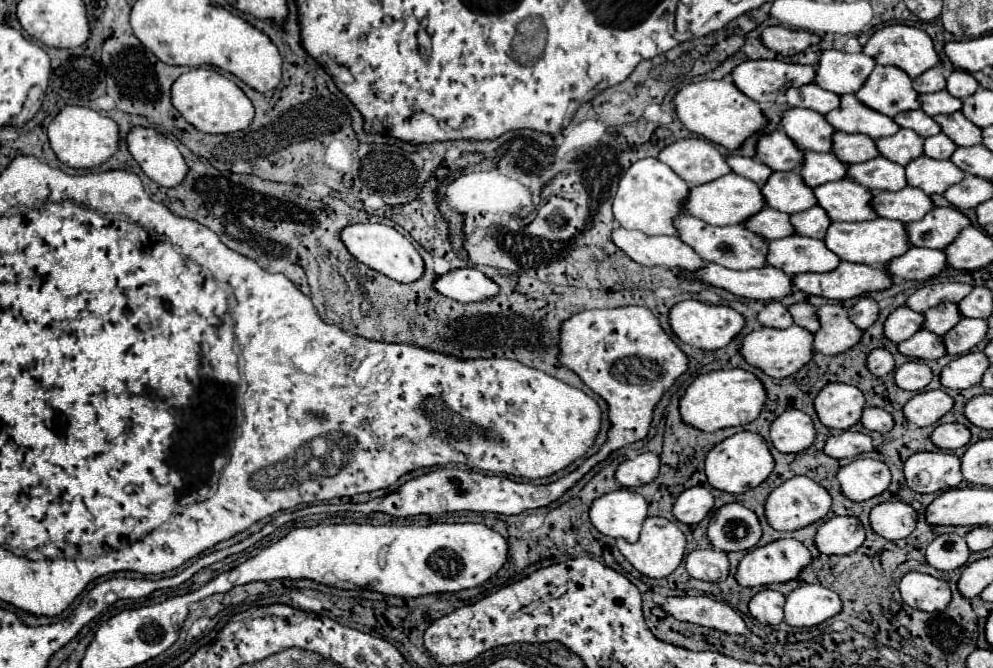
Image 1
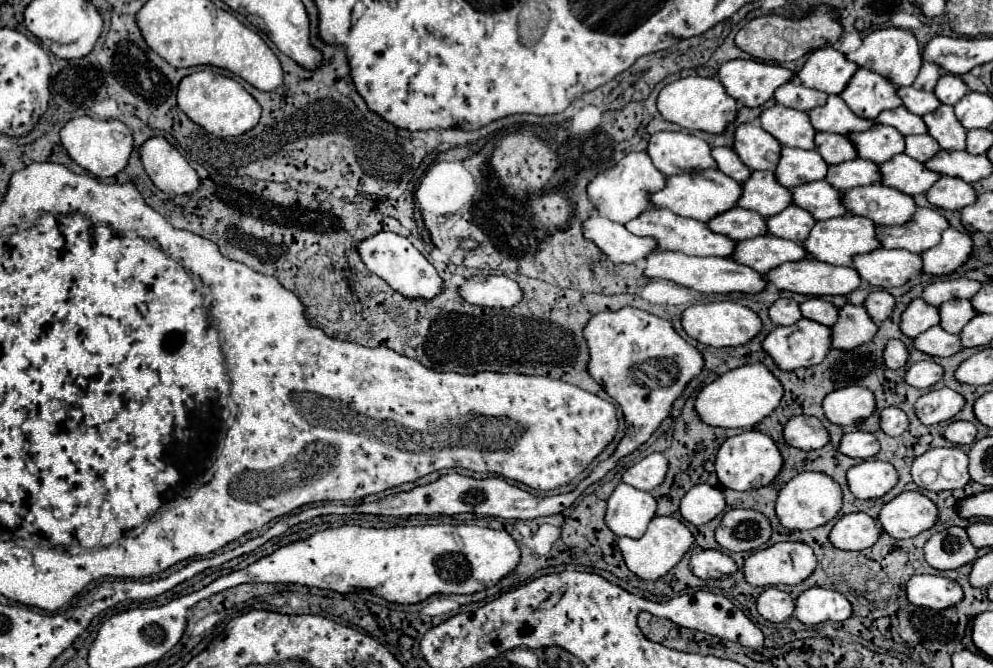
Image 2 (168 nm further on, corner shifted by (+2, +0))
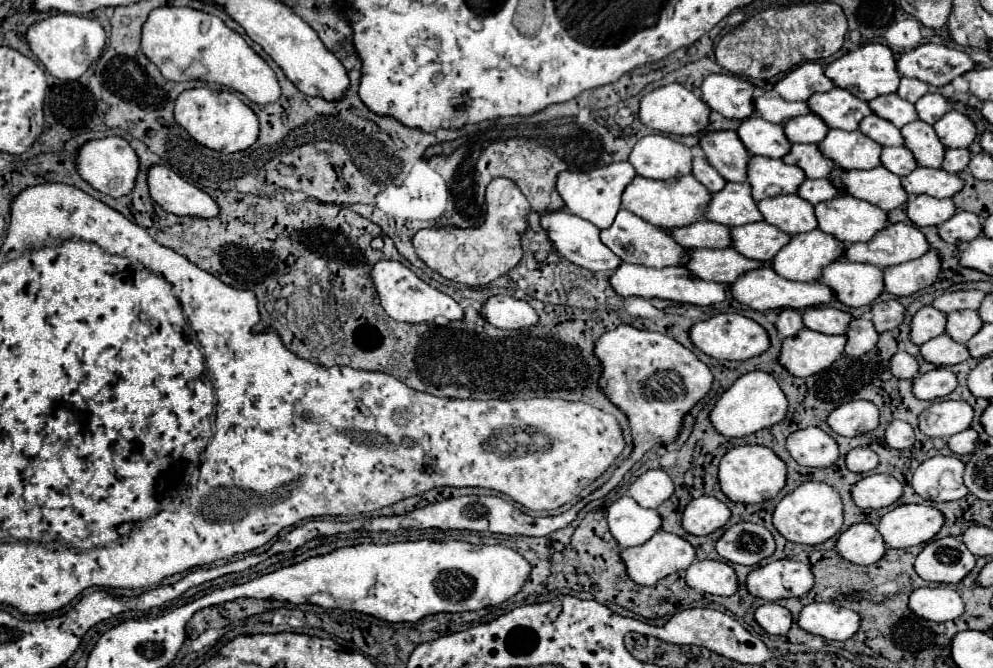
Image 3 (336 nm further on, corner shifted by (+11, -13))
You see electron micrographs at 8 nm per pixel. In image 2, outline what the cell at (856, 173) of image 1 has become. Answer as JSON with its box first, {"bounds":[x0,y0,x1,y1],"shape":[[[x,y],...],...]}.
{"bounds":[826,158,882,192],"shape":[[[856,158],[850,162],[842,162],[828,168],[826,182],[830,182],[834,188],[846,192],[858,186],[870,186],[882,182],[882,174],[876,162]]]}

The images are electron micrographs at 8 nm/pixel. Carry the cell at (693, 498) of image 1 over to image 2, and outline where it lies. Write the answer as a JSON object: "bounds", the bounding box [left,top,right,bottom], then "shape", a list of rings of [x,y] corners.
{"bounds":[680,484,726,526],"shape":[[[698,484],[694,486],[694,490],[686,492],[686,498],[682,498],[680,514],[690,524],[700,526],[718,516],[724,510],[724,506],[726,502],[718,488],[710,484]]]}

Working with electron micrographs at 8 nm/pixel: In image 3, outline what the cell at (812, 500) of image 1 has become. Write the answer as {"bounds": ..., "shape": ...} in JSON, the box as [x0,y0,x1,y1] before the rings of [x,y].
{"bounds":[773,481,843,545],"shape":[[[805,481],[793,493],[785,495],[777,503],[775,513],[773,513],[773,525],[791,543],[819,545],[819,543],[827,541],[827,539],[831,539],[833,535],[837,535],[841,525],[843,525],[843,503],[841,503],[841,497],[827,483]]]}

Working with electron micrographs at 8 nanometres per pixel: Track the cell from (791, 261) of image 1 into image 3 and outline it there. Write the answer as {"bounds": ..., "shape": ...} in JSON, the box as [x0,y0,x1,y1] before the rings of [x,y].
{"bounds":[685,247,761,285],"shape":[[[733,247],[691,249],[689,263],[685,265],[685,269],[689,269],[699,279],[717,281],[717,283],[725,283],[725,285],[731,285],[741,273],[751,271],[755,267],[761,267],[761,263],[745,259]]]}

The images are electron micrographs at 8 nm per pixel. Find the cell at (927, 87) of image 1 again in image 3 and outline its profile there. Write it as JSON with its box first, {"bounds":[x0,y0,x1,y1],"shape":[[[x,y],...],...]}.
{"bounds":[897,77,929,103],"shape":[[[901,77],[901,83],[899,83],[899,89],[897,89],[897,95],[901,99],[907,99],[911,103],[915,103],[919,97],[923,97],[925,93],[929,91],[929,85],[919,81],[919,79],[909,79],[909,77]]]}

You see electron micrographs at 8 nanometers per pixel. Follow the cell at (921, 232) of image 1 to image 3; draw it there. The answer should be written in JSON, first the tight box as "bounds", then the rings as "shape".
{"bounds":[843,225,929,267],"shape":[[[887,225],[867,243],[851,243],[843,257],[851,263],[871,263],[875,267],[893,267],[919,259],[929,251],[929,243],[915,225]]]}

